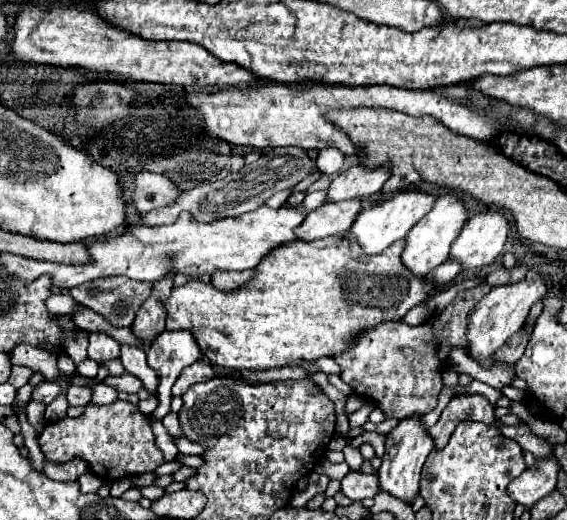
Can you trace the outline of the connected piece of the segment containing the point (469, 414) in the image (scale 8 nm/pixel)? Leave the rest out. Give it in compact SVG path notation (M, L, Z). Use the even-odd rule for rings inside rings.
M457 395L457 397L453 397L449 401L449 405L445 407L445 411L441 413L439 421L429 429L429 433L435 441L435 449L443 449L447 445L453 429L465 419L493 423L495 421L493 409L495 407L483 395Z

